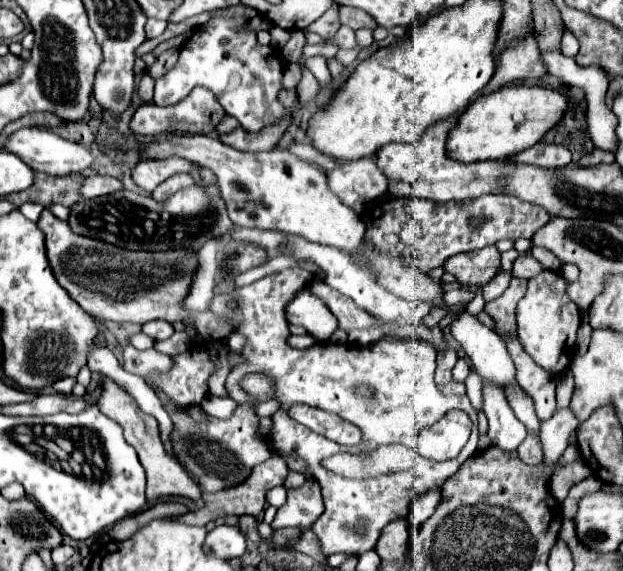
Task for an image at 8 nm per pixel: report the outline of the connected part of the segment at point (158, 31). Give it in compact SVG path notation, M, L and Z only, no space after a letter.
M148 19L148 21L146 21L146 39L154 39L154 37L162 35L164 29L166 29L166 21Z

